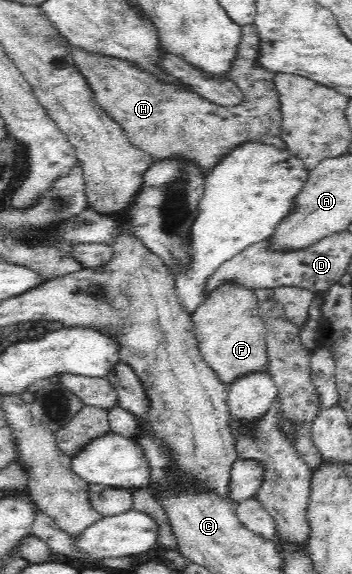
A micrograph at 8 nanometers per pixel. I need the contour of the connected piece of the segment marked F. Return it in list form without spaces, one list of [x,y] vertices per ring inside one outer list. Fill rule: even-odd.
[[[230,281],[207,294],[208,299],[191,314],[200,354],[224,383],[254,371],[266,371],[268,362],[266,328],[259,315],[254,289]]]

